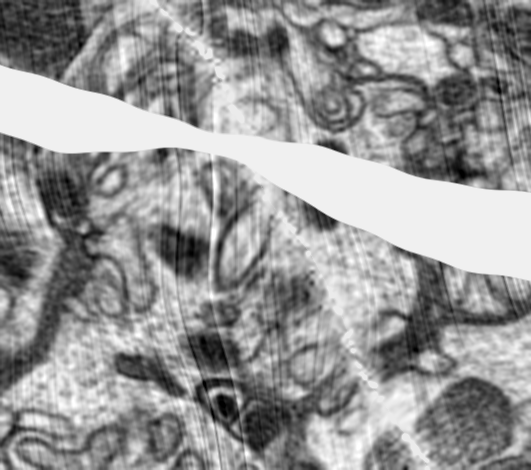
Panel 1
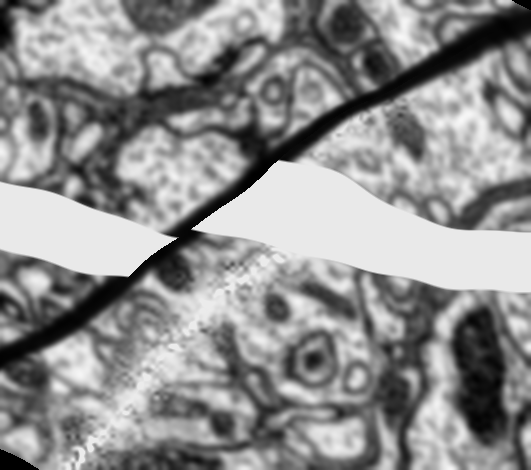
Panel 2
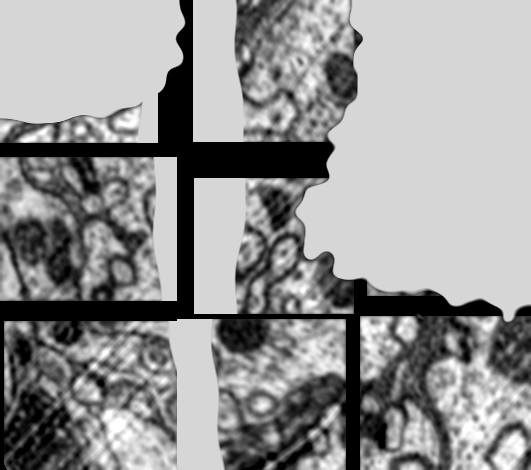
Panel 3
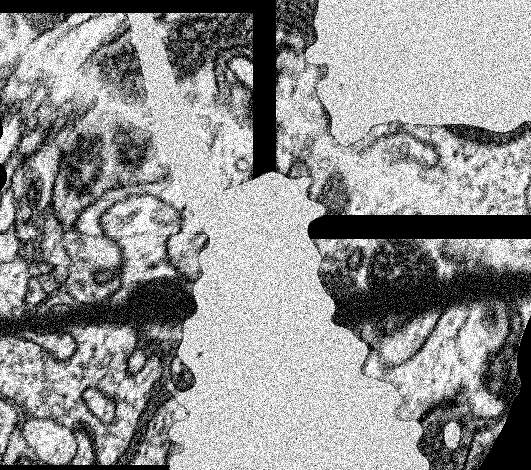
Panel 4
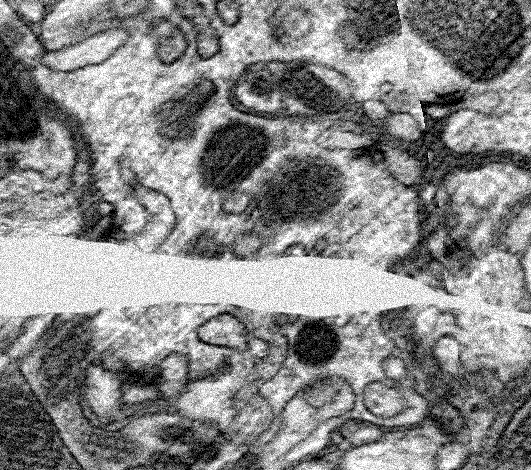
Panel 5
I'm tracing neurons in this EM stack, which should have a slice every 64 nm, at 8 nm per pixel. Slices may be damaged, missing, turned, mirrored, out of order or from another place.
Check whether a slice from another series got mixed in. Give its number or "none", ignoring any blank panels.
none

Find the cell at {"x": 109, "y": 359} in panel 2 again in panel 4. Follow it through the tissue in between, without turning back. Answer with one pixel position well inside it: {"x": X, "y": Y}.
{"x": 35, "y": 294}

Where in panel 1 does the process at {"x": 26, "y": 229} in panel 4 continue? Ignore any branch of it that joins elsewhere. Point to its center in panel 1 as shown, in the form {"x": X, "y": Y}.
{"x": 331, "y": 36}

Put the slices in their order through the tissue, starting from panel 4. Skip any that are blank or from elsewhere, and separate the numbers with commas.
4, 5, 3, 1, 2

